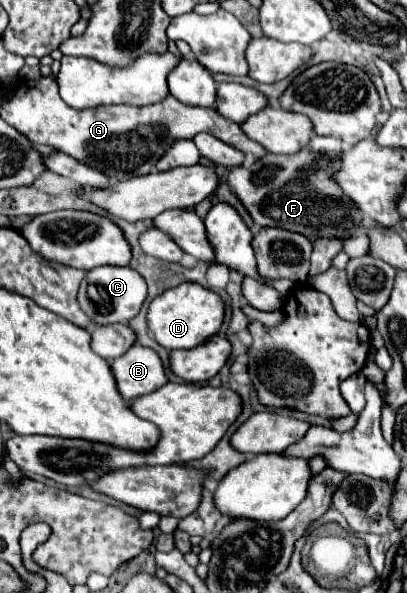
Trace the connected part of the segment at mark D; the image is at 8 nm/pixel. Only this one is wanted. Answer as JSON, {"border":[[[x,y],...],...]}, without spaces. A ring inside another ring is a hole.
{"border":[[[189,281],[155,297],[147,311],[147,323],[149,323],[149,329],[155,333],[157,343],[161,343],[165,349],[171,349],[171,351],[193,349],[221,329],[223,315],[225,315],[223,299],[211,289],[205,289],[203,285]]]}

